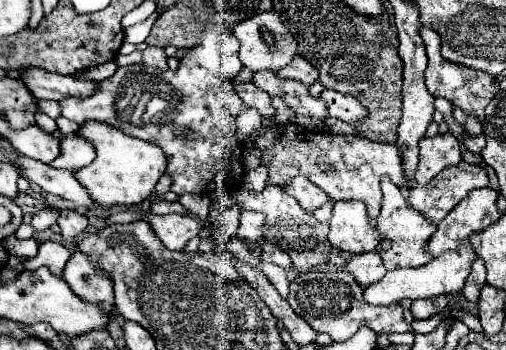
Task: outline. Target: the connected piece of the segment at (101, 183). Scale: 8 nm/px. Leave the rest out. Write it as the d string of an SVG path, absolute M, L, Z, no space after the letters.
M87 122L79 128L79 134L85 140L91 140L97 150L97 158L75 174L95 204L101 208L137 206L155 192L155 184L167 168L167 158L159 146L127 136L103 122Z

